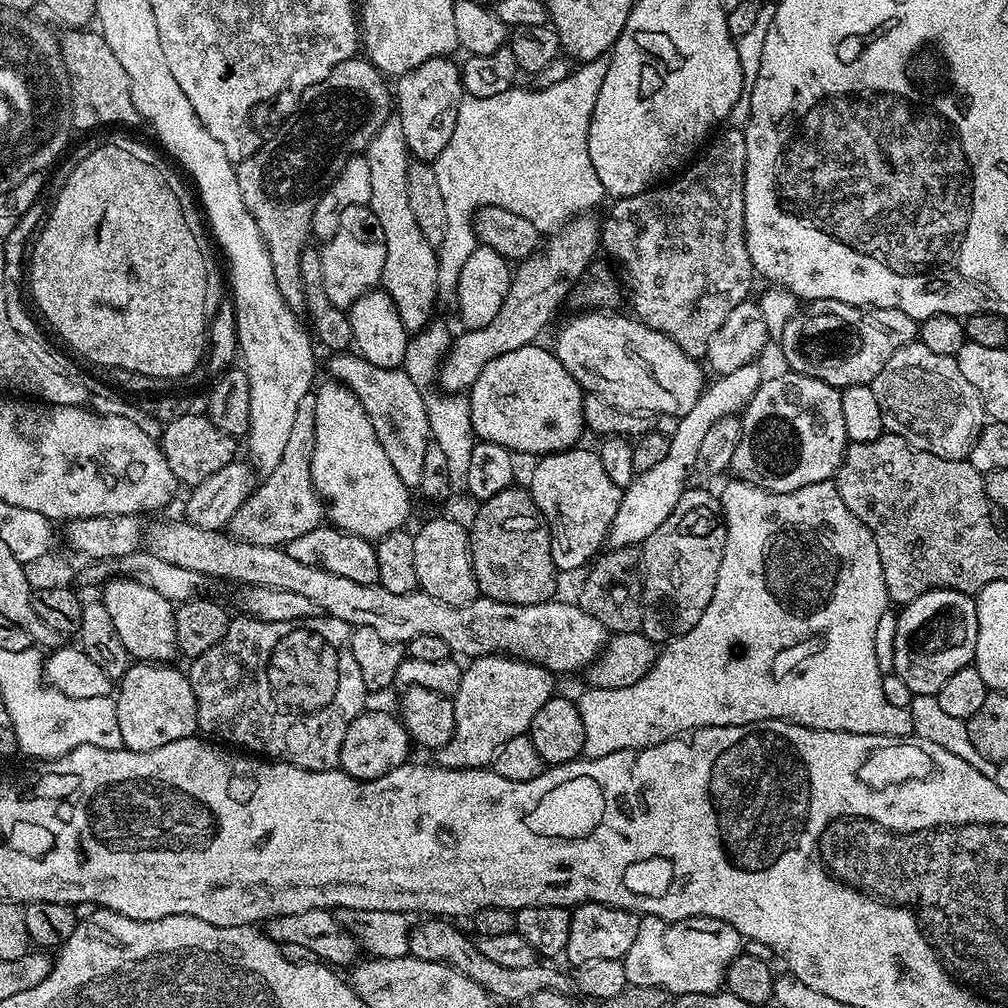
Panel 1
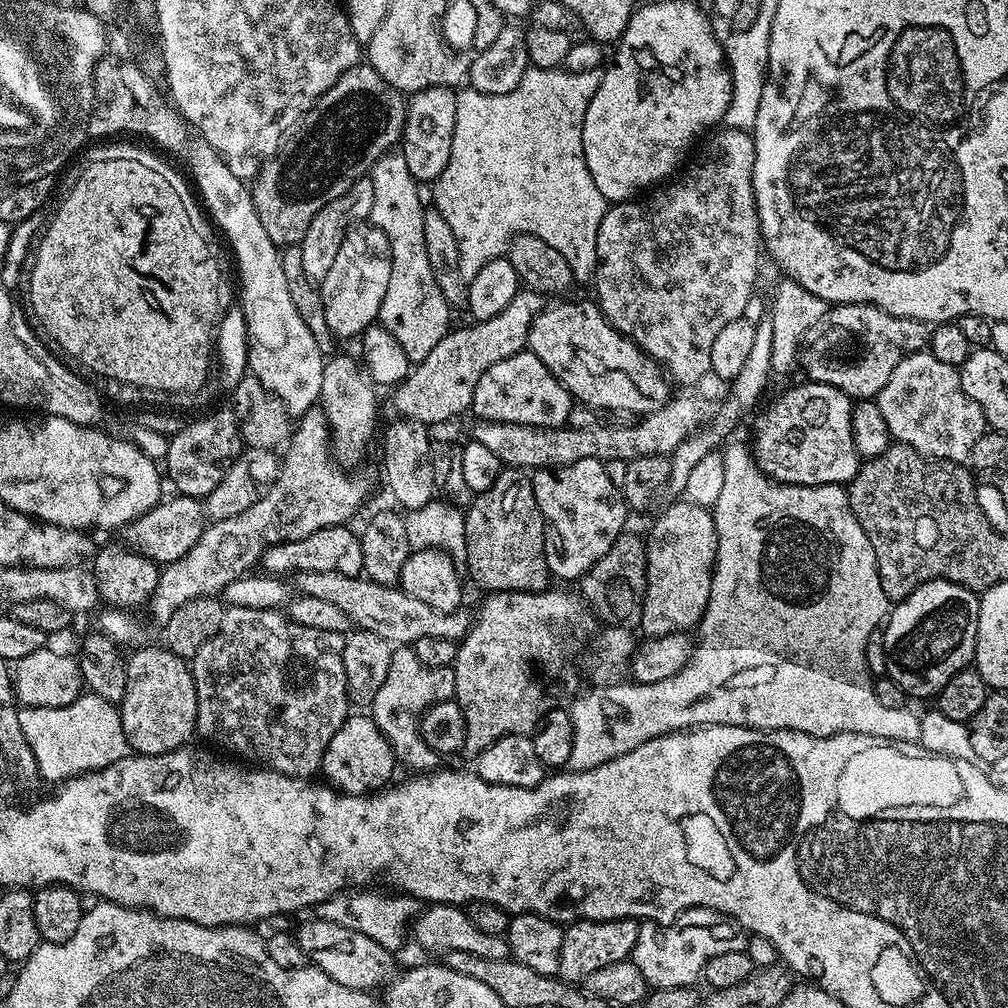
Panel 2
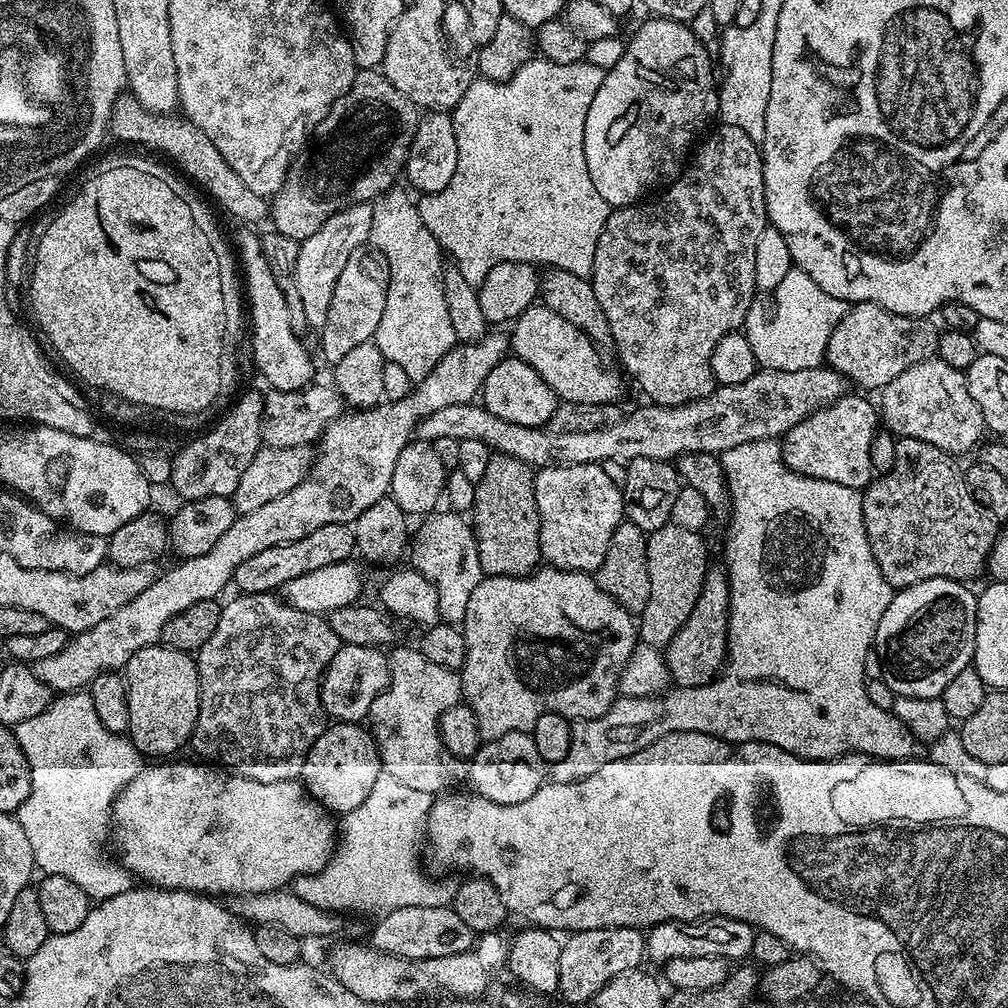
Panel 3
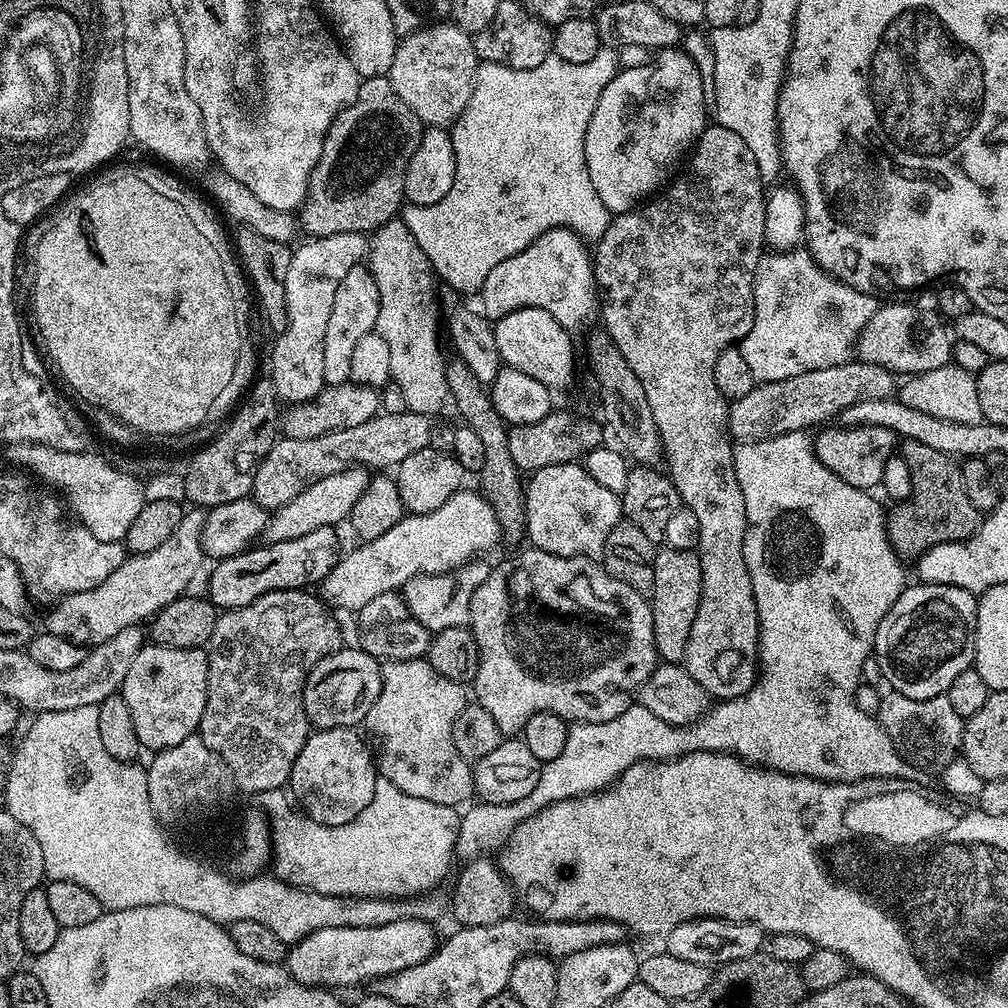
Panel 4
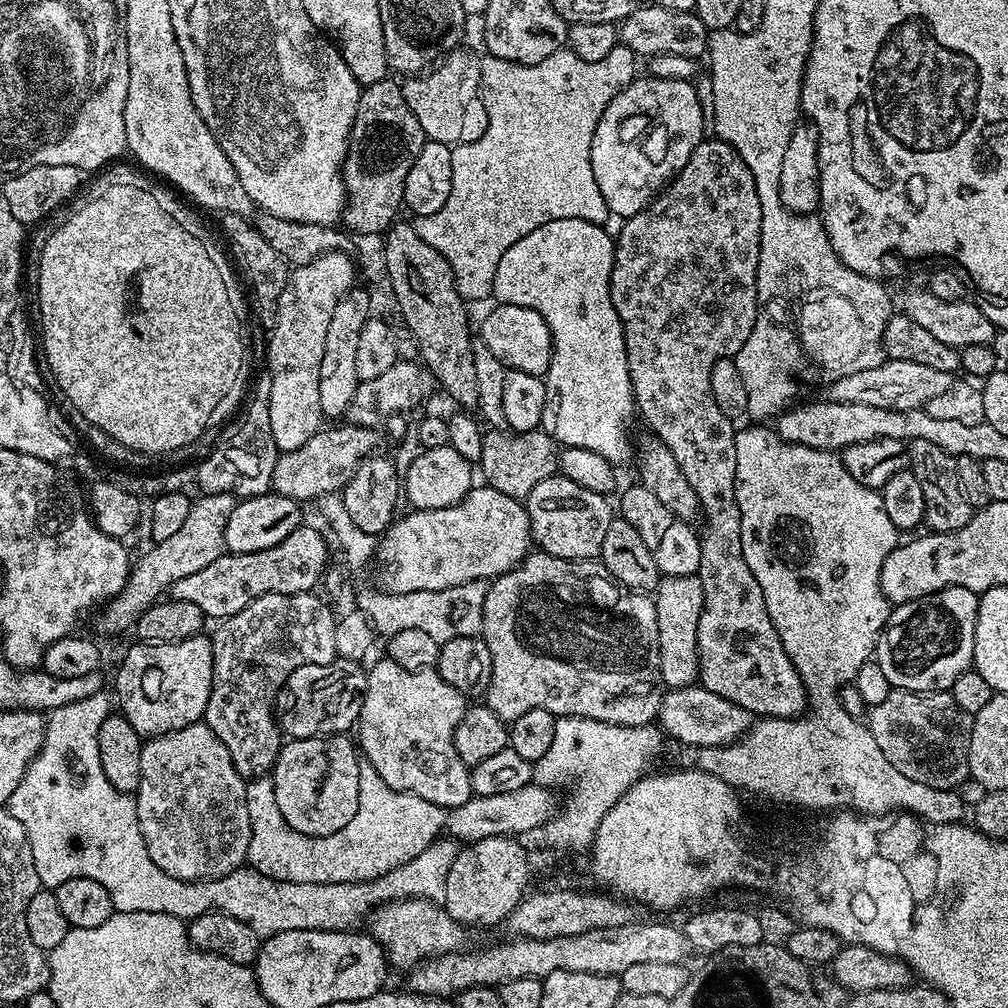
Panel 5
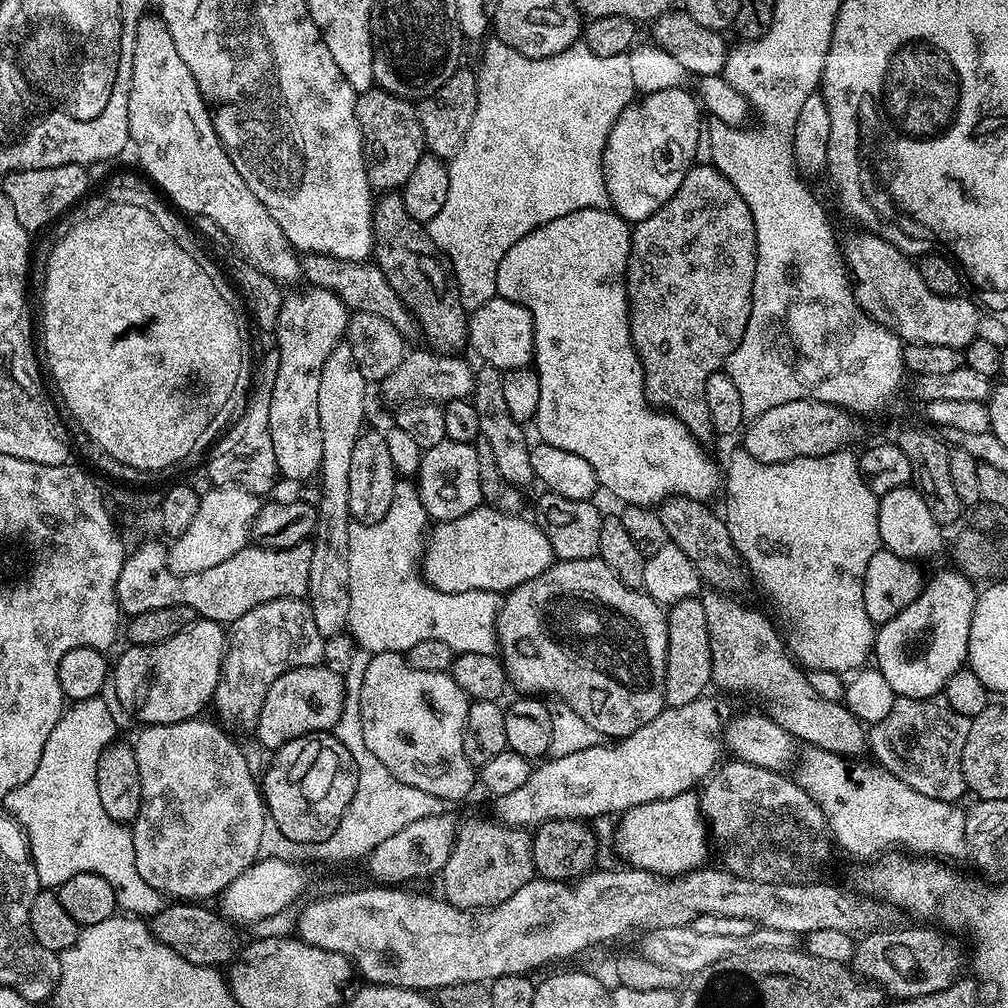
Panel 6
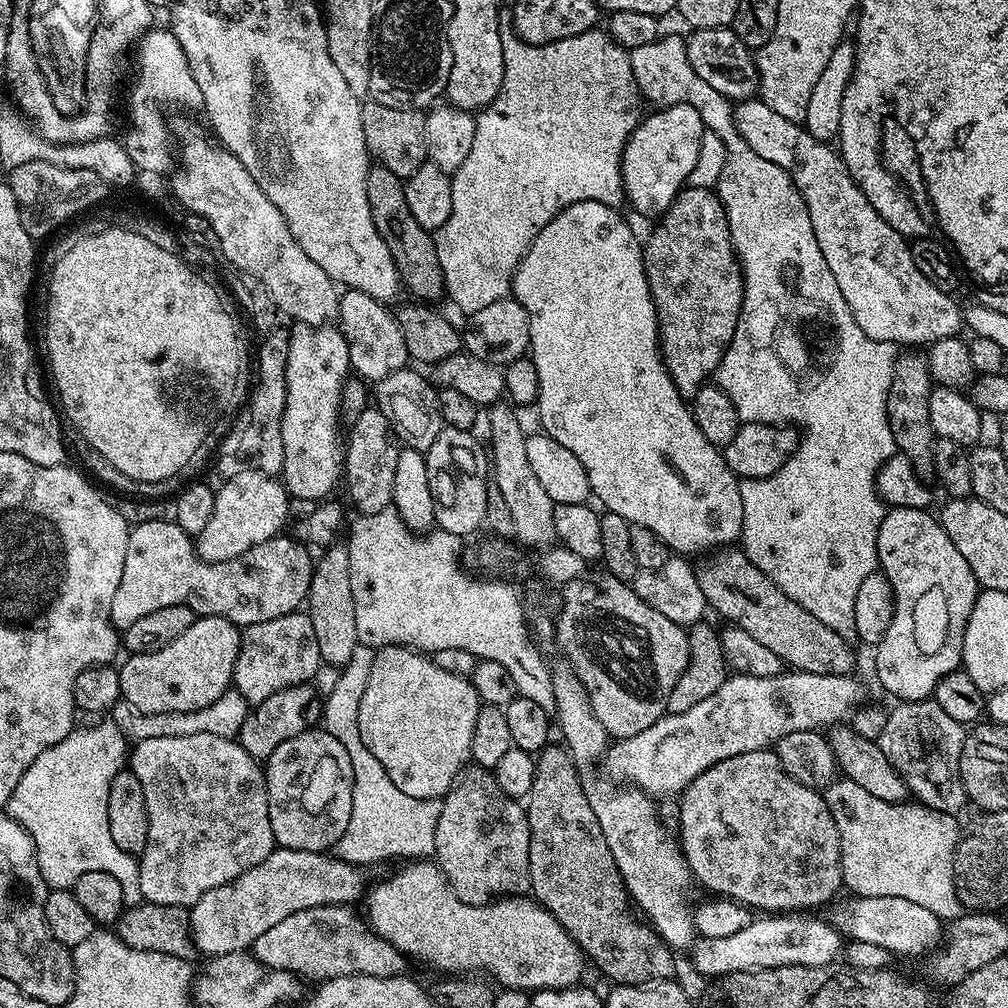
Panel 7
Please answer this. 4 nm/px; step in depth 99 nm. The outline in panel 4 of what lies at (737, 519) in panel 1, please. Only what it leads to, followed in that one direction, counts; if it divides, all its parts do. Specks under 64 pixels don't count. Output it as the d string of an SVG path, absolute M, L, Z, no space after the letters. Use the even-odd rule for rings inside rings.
M740 464L736 472L738 482L748 484L744 506L746 512L752 512L752 520L744 531L744 562L760 621L756 685L738 698L719 701L695 724L667 724L654 718L654 714L638 702L610 722L573 723L566 734L562 754L541 767L538 786L534 786L526 798L509 804L476 802L467 809L468 813L465 811L461 815L455 851L461 861L477 859L481 855L480 848L496 850L507 845L512 831L523 820L554 802L603 792L629 766L642 760L659 762L677 760L679 756L695 752L726 752L753 766L771 768L787 776L828 780L831 784L851 784L857 780L896 782L899 776L911 774L913 765L901 756L877 717L862 714L854 702L856 686L862 680L860 667L867 660L869 663L873 655L878 626L906 587L896 551L888 541L885 509L880 509L871 491L850 486L825 468L812 468L816 480L812 480L812 492L808 492L808 488L804 488L804 468L792 468L788 480L800 484L800 488L796 488L800 496L792 496L792 504L784 500L784 508L772 512L772 508L760 508L760 504L768 504L772 496L764 496L764 492L768 492L768 488L764 488L764 472L756 472L756 476L760 476L760 480L756 480L756 488L752 488L752 472L744 476L744 464Z

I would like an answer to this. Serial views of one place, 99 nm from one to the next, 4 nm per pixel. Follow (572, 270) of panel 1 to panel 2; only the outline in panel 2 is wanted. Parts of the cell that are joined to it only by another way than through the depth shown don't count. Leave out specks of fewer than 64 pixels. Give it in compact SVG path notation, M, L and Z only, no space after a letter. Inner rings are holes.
M521 290L514 298L510 298L510 306L506 306L506 310L502 310L494 318L469 323L469 328L453 327L444 335L442 342L438 342L438 346L434 346L434 350L430 350L430 354L426 354L426 358L419 361L409 371L407 379L395 386L392 392L394 393L392 408L396 411L395 415L406 420L417 420L423 424L435 426L435 424L444 424L447 420L462 415L463 412L467 413L471 409L474 389L478 386L478 381L482 379L482 374L486 374L486 370L490 370L494 362L502 362L502 358L510 358L514 354L525 351L530 326L537 314L543 312L545 307L546 300L543 295Z

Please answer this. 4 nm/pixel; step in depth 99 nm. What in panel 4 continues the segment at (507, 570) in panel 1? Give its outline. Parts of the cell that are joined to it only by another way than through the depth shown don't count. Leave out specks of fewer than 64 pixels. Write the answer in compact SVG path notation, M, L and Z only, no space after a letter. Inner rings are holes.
M452 358L445 363L445 380L448 387L448 394L451 403L456 403L456 408L460 411L463 423L478 438L482 438L482 454L484 461L478 473L480 486L478 492L484 500L493 508L494 514L500 523L500 531L505 537L516 540L525 535L526 525L524 522L524 490L525 481L522 479L522 473L517 468L514 461L510 458L510 448L508 446L508 428L504 419L499 416L492 405L492 397L489 389L478 378L474 378L470 366L458 358Z

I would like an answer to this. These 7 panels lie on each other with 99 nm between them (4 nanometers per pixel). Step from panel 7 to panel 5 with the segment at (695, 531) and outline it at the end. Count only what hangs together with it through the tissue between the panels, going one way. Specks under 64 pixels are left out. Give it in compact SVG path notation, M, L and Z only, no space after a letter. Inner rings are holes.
M558 218L554 222L546 222L538 226L538 230L530 230L526 238L518 238L506 254L498 262L498 270L494 270L494 286L492 296L497 301L505 304L517 304L530 310L538 310L542 318L546 318L546 326L550 326L552 335L552 361L548 367L548 372L542 377L546 386L546 406L542 406L542 418L540 419L543 431L548 432L564 448L585 448L594 450L594 454L602 454L614 466L620 466L624 459L631 457L634 452L633 441L628 441L628 423L634 416L634 397L632 395L632 383L630 382L630 370L628 369L628 359L624 349L624 331L620 325L618 314L614 310L614 302L610 294L610 274L614 266L614 254L616 253L616 241L613 233L607 232L604 224L586 222L582 218Z

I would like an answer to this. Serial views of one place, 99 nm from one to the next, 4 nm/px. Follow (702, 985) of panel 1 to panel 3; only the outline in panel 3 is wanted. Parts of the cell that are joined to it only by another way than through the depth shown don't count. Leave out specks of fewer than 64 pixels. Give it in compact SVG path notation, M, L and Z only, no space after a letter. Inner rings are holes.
M710 916L702 920L671 920L655 924L646 936L646 956L657 960L660 966L674 958L698 958L699 956L724 956L730 962L740 960L751 953L756 932L752 925L729 916Z

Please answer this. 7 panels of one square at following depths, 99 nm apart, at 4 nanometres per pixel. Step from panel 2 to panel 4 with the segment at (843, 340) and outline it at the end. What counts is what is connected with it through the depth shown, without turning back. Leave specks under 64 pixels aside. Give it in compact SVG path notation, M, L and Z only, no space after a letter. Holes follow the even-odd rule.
M888 304L877 307L866 322L854 352L865 364L877 364L893 374L915 374L946 366L952 359L953 343L949 325L939 315L931 316L912 304Z

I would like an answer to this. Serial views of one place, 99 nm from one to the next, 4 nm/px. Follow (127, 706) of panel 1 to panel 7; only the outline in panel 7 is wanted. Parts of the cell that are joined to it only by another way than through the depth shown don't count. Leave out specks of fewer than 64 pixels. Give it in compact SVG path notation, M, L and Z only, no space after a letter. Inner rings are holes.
M199 617L170 646L162 646L162 650L150 654L129 655L128 661L119 665L121 697L132 703L137 712L150 715L202 710L230 688L240 634L241 629L226 622L226 618Z

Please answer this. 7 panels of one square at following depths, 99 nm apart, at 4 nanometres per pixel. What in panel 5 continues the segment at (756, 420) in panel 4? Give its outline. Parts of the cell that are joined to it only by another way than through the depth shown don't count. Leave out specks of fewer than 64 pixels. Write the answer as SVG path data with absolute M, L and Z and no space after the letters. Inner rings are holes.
M885 358L870 370L858 370L858 374L849 374L829 383L826 396L834 402L858 402L862 406L882 406L882 410L914 410L924 408L930 402L930 398L938 398L938 394L950 390L952 383L954 383L953 373L946 370L934 370L934 366L922 366L922 362Z

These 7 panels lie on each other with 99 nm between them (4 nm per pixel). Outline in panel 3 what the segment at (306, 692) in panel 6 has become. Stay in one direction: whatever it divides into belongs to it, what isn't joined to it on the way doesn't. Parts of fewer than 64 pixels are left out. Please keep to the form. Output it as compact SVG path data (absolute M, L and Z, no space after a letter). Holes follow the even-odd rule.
M341 644L320 677L320 705L333 721L354 724L367 717L374 698L388 685L388 658L380 648Z

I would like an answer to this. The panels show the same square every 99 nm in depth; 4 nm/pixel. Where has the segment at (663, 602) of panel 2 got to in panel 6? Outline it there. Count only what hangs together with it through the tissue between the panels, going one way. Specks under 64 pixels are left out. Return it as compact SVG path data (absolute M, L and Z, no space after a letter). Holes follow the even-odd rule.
M691 596L667 609L668 649L666 650L666 678L664 702L667 707L690 706L701 699L712 684L710 632L706 630L706 606L703 599Z

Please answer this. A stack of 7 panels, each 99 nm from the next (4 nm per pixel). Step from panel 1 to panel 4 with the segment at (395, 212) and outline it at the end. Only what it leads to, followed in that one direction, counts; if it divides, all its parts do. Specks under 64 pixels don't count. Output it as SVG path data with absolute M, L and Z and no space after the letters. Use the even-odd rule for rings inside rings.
M400 218L386 222L381 228L377 228L375 232L371 233L366 264L372 270L374 282L378 282L380 309L374 330L380 335L382 342L386 342L386 347L390 350L388 375L391 381L400 388L409 412L419 413L429 418L433 417L444 404L447 405L449 394L444 370L446 360L440 354L442 324L441 321L439 324L436 318L432 265L429 264L426 254L422 254L422 246L418 246L414 234L410 234L410 230Z

